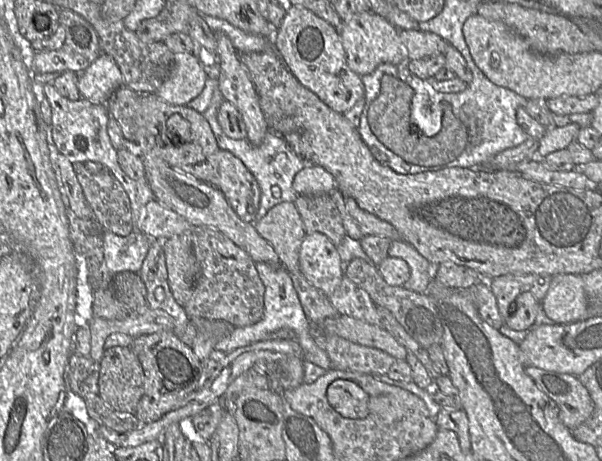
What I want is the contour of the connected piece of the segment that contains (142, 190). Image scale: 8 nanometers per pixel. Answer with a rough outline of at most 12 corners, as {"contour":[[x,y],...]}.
{"contour":[[43,85],[51,136],[71,163],[106,166],[129,197],[134,230],[154,195],[121,169],[108,108]]}

